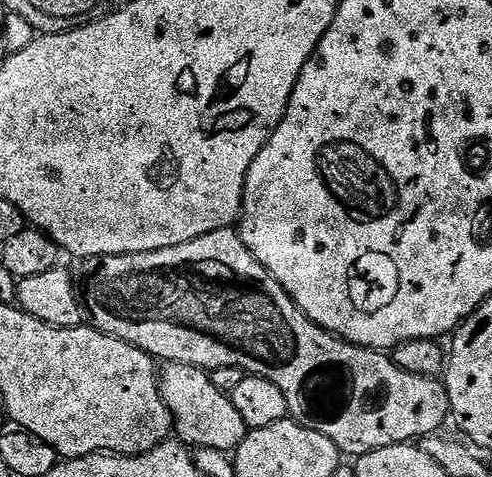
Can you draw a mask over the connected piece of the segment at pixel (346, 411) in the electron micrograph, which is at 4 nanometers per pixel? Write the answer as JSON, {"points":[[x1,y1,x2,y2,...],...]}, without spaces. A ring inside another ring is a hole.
{"points":[[234,227,222,228,216,232,205,234,201,238,193,238,193,242,185,242,181,246,169,246,165,250,153,250,152,252,134,252,133,254,121,254,120,256,100,256,92,259,91,277,87,280,87,293,81,296,85,305,86,315,90,323,99,331,117,338,121,342,129,342,137,346,141,351,148,352,156,361,171,360,172,365,188,364,194,368,212,370,221,367,239,367,246,375,269,378,273,386,278,386,281,394,285,394,285,402,290,419,305,428,312,428,329,439,334,440,340,453,347,458,358,458,369,454,373,450,381,450,385,446,394,444,409,444,431,438,446,420,449,420,451,403,447,397,447,385,442,379,434,376,417,376,405,370,401,370,394,363,392,357,382,351,371,348,360,348,349,341,339,339,335,334,319,328,299,308,296,308,289,293,283,289,265,268,254,257,254,254,246,248,240,233]]}

